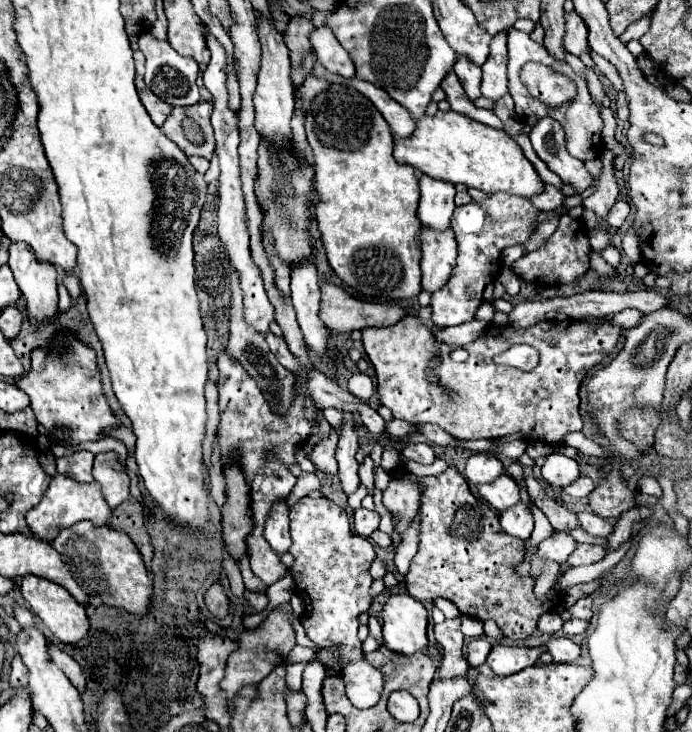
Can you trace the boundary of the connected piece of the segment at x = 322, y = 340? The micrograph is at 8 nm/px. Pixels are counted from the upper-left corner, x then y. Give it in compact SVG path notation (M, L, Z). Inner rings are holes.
M302 261L292 267L292 303L296 309L298 325L302 329L306 345L314 349L314 353L328 353L328 329L322 325L318 317L320 309L320 285L318 273L312 261Z

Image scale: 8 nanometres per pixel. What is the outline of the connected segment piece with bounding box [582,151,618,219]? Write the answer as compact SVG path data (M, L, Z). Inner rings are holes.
M606 151L602 155L602 171L598 175L598 187L590 197L586 197L582 201L582 205L590 207L600 219L604 219L604 215L610 211L610 207L614 205L614 201L618 197L618 185L614 179L612 161L614 161L614 155L610 151Z

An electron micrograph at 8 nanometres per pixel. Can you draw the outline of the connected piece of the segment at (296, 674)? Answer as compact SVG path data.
M294 663L286 667L286 683L294 689L302 687L302 671L304 671L306 663Z

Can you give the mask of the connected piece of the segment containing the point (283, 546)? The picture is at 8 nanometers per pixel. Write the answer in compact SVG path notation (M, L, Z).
M278 501L278 505L274 505L274 513L266 519L264 525L264 539L270 543L270 547L274 549L274 553L286 553L286 549L290 547L290 533L288 533L288 503L286 501Z

